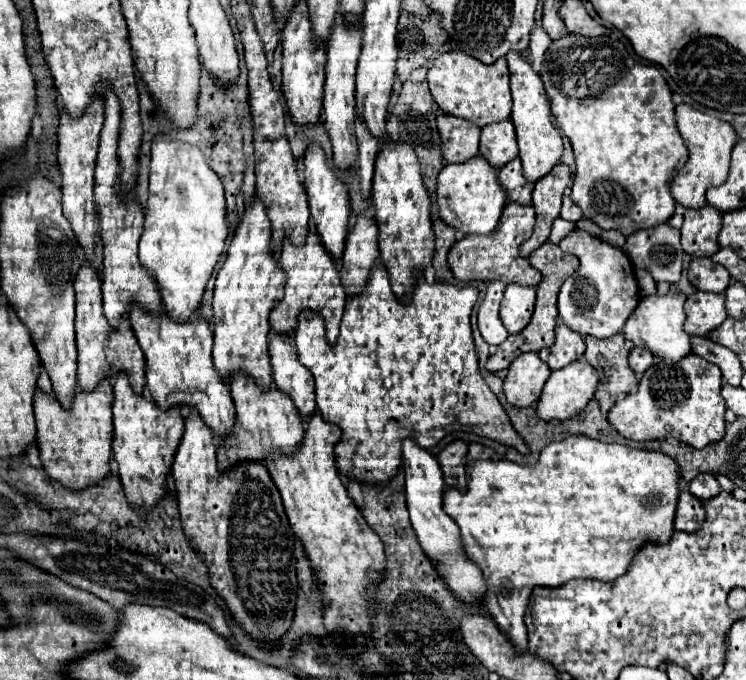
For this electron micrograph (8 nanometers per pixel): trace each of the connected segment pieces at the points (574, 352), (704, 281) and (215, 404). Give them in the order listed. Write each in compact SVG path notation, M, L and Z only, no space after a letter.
M558 322L556 342L550 348L544 348L538 356L548 364L550 370L560 370L570 362L582 358L584 348L584 338L578 332L572 332L564 322Z
M694 258L688 268L688 280L694 288L704 292L724 292L730 286L728 270L710 258Z
M132 306L130 324L146 358L146 388L152 400L166 410L170 406L194 408L216 436L228 436L236 416L234 402L228 384L216 376L212 364L212 328L204 322L200 312L188 322L178 324L168 314L152 318L138 306Z

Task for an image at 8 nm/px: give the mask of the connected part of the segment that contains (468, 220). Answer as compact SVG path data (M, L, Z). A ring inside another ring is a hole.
M476 156L464 164L448 164L442 168L436 186L436 204L440 218L454 230L462 230L464 234L488 234L502 216L506 194L504 188L500 188L496 170L482 156Z

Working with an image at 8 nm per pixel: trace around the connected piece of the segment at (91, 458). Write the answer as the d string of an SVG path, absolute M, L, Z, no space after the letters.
M102 380L92 392L78 392L72 410L64 410L54 396L36 392L34 414L38 428L38 450L46 474L68 490L84 490L102 484L110 476L112 452L112 384Z

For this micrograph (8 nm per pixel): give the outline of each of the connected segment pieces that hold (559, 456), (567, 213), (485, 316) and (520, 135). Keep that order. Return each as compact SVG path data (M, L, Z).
M576 434L548 444L534 466L522 468L508 460L478 460L468 464L466 472L468 490L464 494L454 488L446 490L444 510L460 526L468 558L484 572L488 584L484 612L490 614L518 650L528 648L524 612L534 586L554 588L574 578L616 580L628 572L644 544L666 544L674 532L680 466L662 452L606 444Z
M566 194L564 196L564 204L562 204L562 212L560 212L560 218L568 220L568 222L578 222L582 218L582 212L580 208L570 200L570 196Z
M488 282L486 296L484 296L480 310L478 310L478 330L480 330L482 338L492 346L502 344L508 336L508 332L506 332L506 328L498 316L504 288L506 286L502 282Z
M508 52L506 56L510 68L510 90L512 90L512 124L516 128L516 142L518 142L518 158L522 162L522 174L528 182L538 182L544 178L560 160L564 146L558 128L550 122L550 102L544 90L540 76L532 70L532 66L518 54Z

